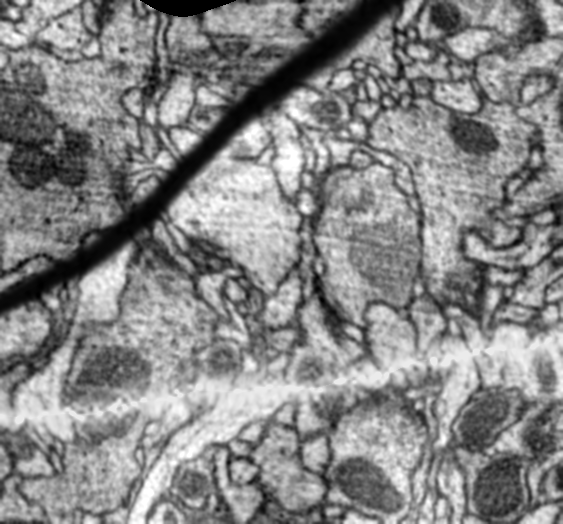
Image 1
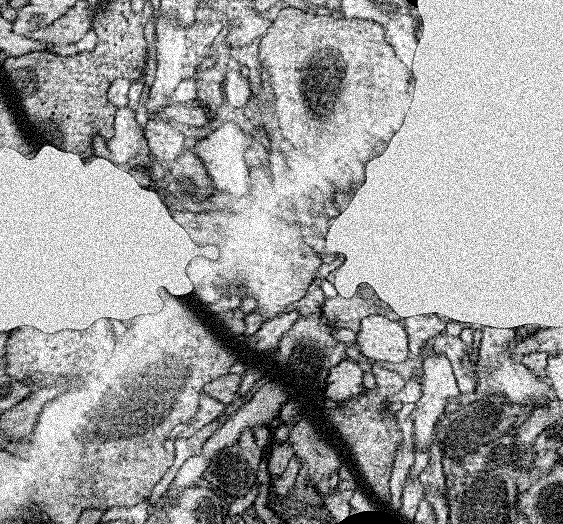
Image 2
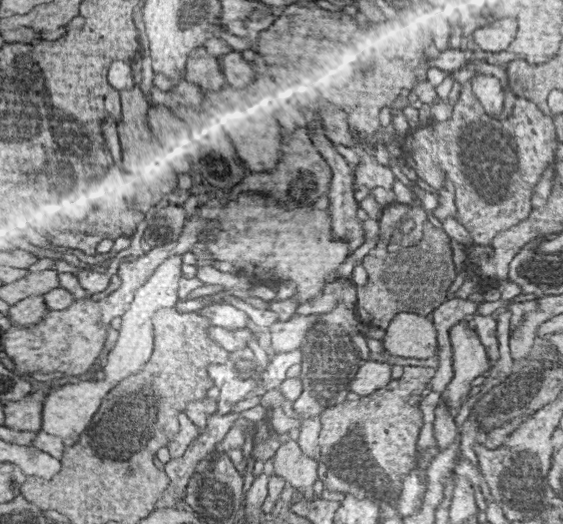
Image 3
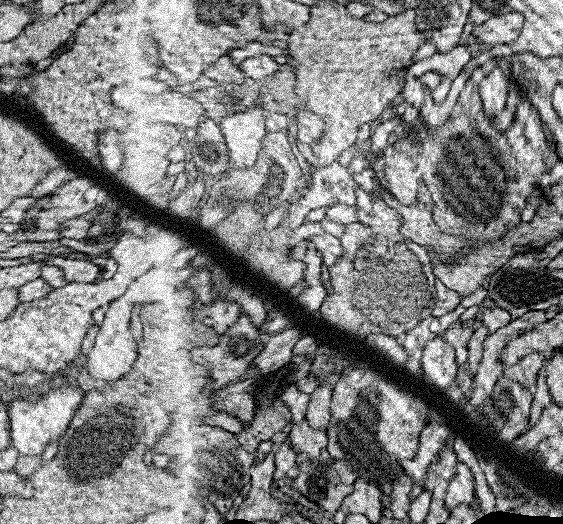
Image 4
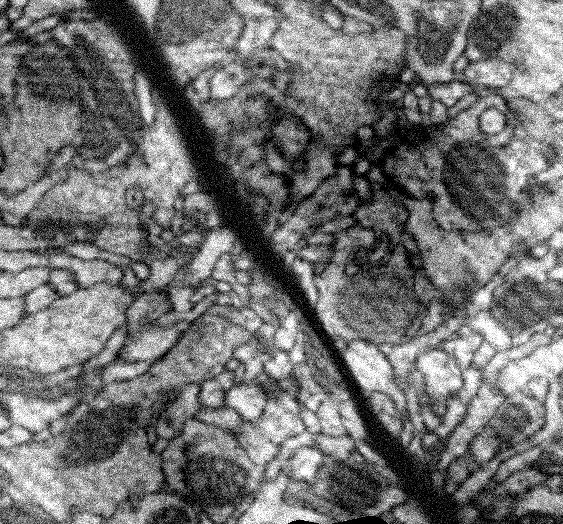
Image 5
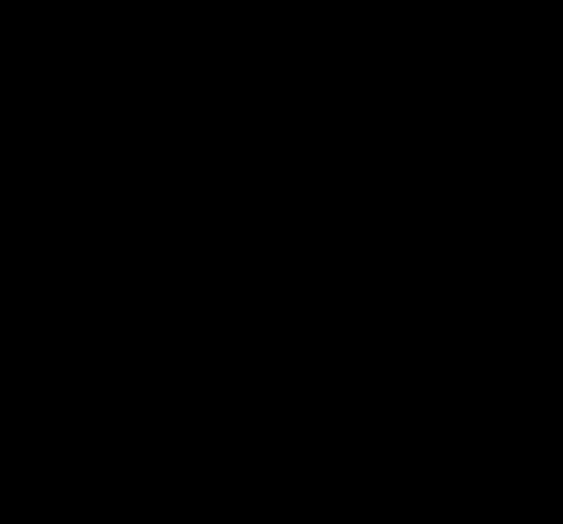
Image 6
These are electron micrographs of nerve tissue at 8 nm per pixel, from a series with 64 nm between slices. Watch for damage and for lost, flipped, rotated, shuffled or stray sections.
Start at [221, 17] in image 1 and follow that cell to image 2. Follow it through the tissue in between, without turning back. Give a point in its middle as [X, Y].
[245, 27]

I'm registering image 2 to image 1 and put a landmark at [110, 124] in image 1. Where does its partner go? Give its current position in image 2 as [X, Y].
[89, 118]

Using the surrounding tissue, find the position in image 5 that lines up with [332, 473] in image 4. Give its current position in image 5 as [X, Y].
[373, 481]

